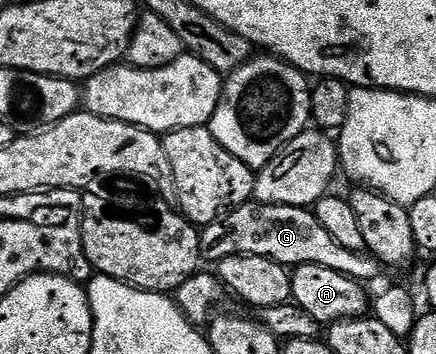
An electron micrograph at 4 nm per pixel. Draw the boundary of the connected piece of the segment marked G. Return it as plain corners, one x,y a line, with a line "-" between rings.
249,200
241,206
220,215
216,221
200,230
200,257
205,263
221,262
226,256
266,256
278,264
295,268
306,264
318,264
322,268
334,268
342,276
350,276
355,282
368,284
382,271
382,263
367,252
350,252
342,248
322,224
315,213
306,206
266,204

